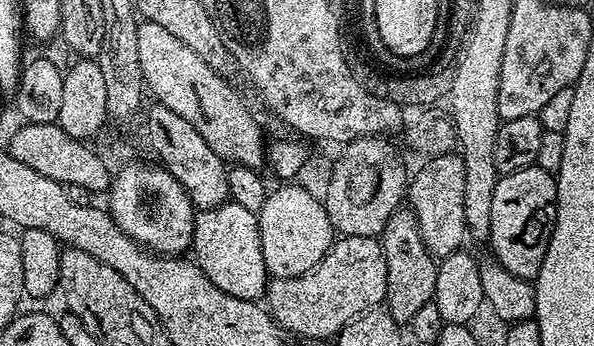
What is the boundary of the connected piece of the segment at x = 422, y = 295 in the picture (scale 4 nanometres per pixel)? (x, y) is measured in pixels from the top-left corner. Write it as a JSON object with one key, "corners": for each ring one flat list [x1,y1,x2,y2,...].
{"corners":[[400,207,393,215,389,215,381,234,381,242,388,268,385,308,393,315,395,322,403,327,411,322,413,315,417,315,420,307,435,300,439,266,436,258,425,247,425,239,421,239,419,224,410,207]]}

